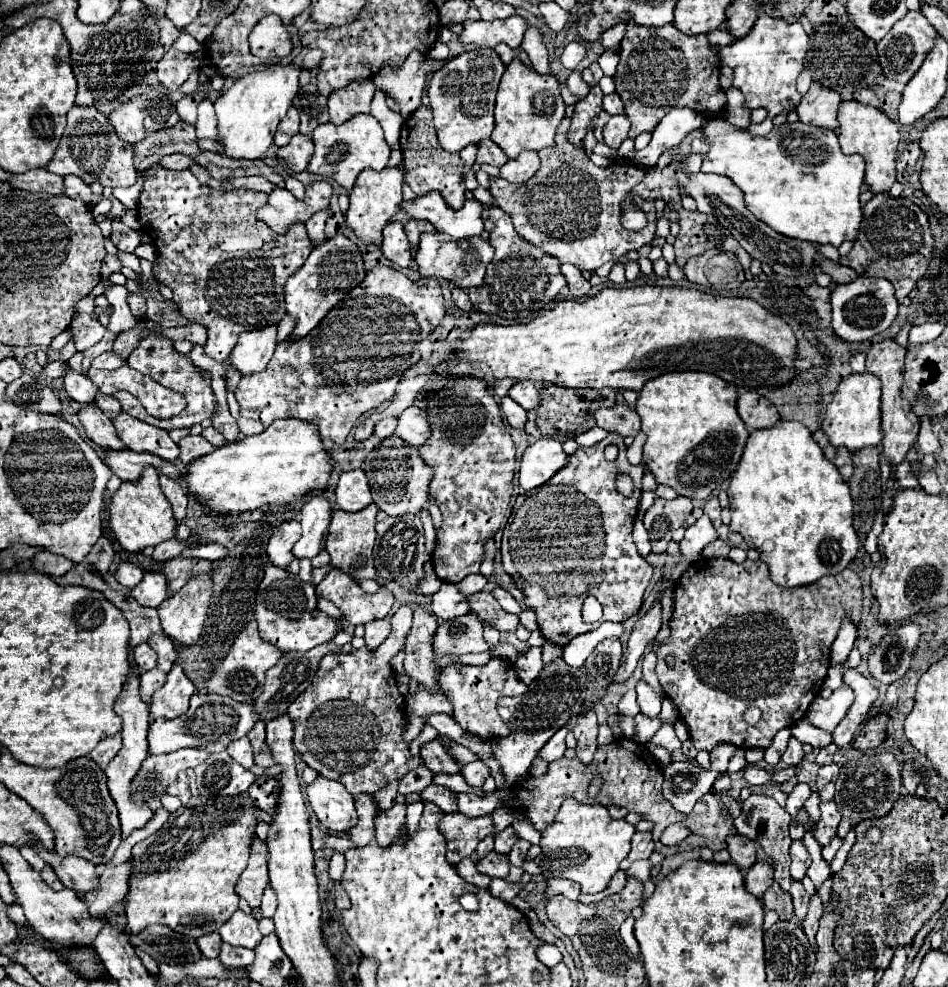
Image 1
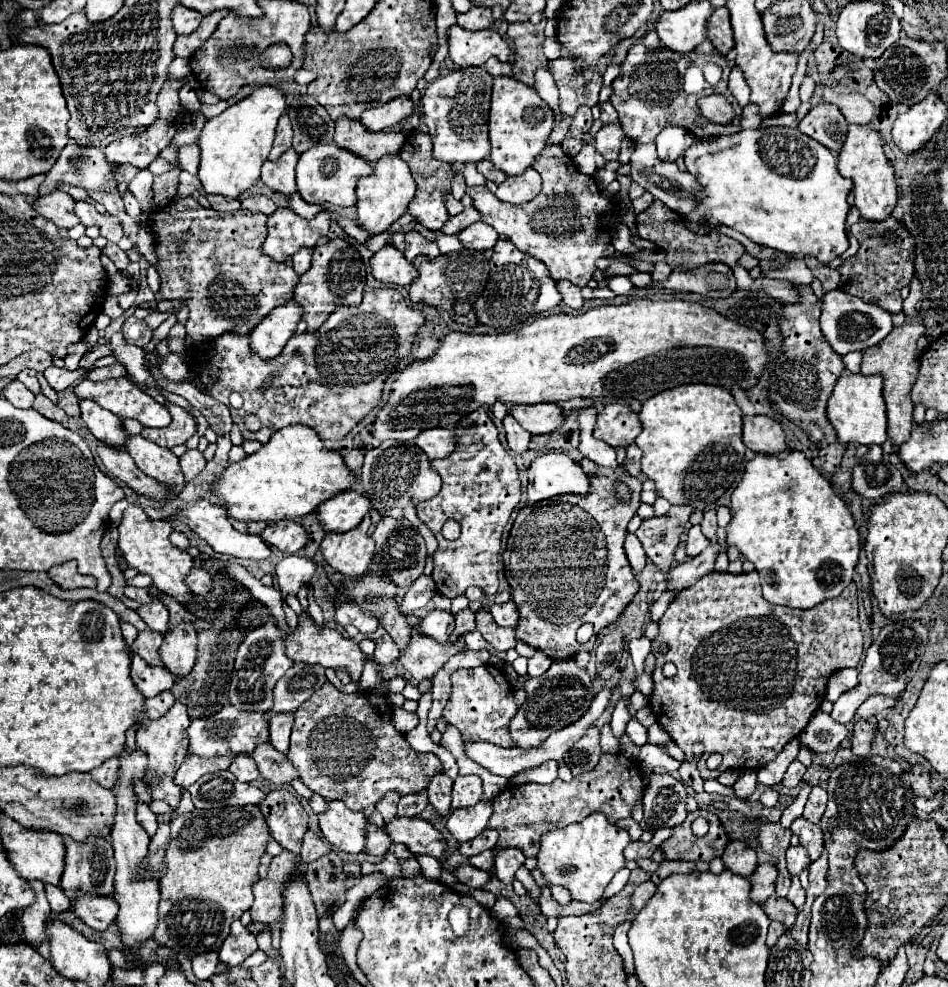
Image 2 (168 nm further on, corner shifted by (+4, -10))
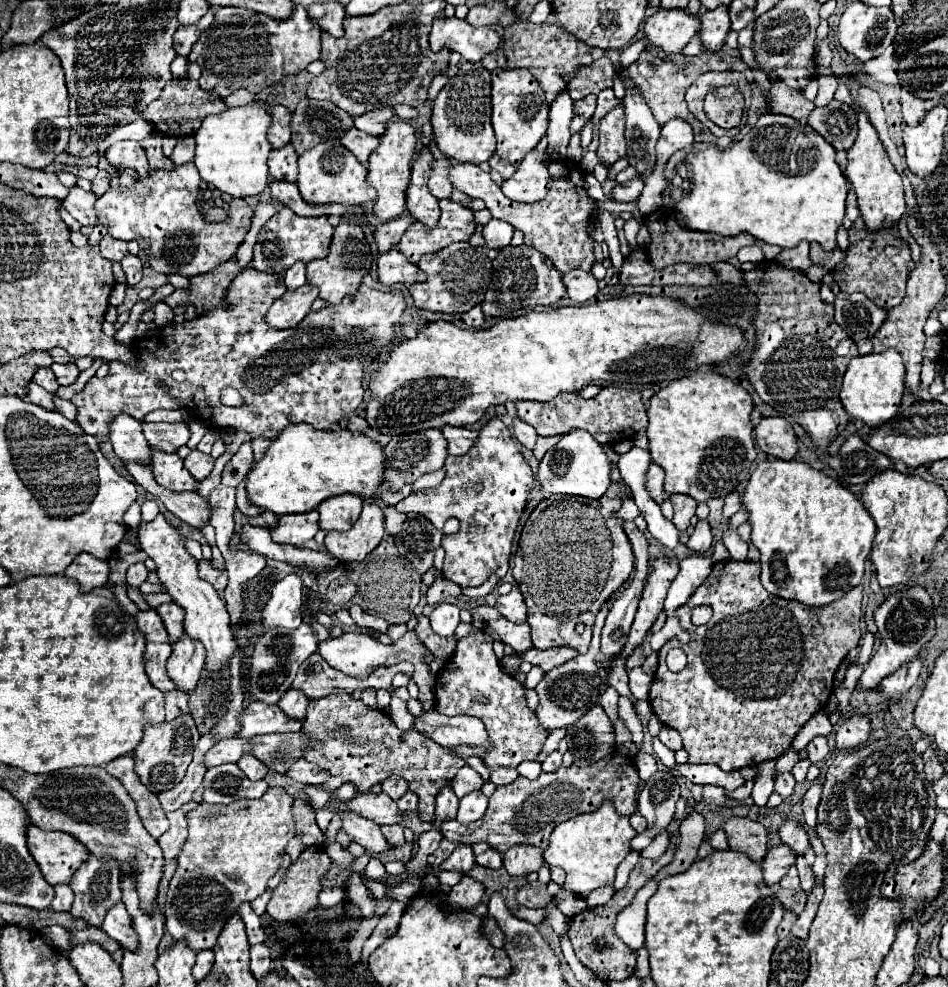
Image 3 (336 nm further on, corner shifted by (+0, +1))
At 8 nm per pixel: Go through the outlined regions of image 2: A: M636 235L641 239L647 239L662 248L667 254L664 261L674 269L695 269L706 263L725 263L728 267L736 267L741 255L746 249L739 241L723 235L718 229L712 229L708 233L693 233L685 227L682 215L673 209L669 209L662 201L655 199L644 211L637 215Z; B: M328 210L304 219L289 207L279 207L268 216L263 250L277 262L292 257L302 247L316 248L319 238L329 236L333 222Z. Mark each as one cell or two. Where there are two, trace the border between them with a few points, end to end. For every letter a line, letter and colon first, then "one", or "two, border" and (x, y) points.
A: one
B: one

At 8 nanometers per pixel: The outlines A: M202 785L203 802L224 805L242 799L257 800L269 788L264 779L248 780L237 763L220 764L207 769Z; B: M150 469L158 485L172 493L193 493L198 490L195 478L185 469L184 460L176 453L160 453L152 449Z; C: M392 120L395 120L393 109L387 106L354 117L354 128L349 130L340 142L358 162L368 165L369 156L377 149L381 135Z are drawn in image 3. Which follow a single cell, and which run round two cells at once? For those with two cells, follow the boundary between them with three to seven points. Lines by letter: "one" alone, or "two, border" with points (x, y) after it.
A: one
B: one
C: two, border (354, 128), (356, 127), (371, 135), (380, 136)

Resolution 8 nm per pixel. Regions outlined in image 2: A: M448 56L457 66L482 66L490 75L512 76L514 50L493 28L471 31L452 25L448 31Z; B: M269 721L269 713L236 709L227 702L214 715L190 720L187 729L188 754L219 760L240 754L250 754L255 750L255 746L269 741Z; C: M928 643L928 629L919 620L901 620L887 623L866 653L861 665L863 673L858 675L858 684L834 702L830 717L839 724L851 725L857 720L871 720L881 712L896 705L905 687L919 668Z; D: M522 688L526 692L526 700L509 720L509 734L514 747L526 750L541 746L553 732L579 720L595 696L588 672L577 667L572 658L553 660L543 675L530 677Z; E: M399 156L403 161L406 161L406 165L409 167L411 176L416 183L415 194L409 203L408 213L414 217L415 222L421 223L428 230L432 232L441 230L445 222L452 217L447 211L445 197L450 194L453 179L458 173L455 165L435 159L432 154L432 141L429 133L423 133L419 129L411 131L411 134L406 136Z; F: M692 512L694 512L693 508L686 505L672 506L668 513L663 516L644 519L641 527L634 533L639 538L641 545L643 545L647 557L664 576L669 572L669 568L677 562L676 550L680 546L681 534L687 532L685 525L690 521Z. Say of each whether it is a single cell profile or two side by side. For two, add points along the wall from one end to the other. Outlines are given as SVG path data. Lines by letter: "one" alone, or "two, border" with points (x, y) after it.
A: two, border (510, 61), (500, 60), (493, 56), (481, 65)
B: one
C: two, border (897, 698), (882, 693), (871, 694), (856, 709), (853, 714), (853, 720)
D: one
E: one
F: one

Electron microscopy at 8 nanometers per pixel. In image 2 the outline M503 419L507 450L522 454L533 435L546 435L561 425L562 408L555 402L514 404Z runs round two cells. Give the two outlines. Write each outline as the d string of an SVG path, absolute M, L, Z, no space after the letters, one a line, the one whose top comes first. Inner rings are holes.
M555 402L534 404L514 404L508 409L509 414L533 435L546 435L561 425L562 408Z
M506 415L505 419L502 420L503 427L506 432L507 450L513 451L517 454L522 454L528 449L528 445L531 440L531 433L523 429L517 421L511 416Z

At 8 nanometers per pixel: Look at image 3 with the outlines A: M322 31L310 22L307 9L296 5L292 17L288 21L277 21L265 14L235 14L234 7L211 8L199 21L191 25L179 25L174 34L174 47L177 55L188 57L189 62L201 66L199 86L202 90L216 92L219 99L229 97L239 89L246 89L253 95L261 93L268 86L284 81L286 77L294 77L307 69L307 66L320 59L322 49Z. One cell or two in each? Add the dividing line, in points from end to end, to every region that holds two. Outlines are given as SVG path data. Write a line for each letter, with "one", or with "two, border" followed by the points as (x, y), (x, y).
A: two, border (214, 9), (212, 23), (196, 39), (188, 56)

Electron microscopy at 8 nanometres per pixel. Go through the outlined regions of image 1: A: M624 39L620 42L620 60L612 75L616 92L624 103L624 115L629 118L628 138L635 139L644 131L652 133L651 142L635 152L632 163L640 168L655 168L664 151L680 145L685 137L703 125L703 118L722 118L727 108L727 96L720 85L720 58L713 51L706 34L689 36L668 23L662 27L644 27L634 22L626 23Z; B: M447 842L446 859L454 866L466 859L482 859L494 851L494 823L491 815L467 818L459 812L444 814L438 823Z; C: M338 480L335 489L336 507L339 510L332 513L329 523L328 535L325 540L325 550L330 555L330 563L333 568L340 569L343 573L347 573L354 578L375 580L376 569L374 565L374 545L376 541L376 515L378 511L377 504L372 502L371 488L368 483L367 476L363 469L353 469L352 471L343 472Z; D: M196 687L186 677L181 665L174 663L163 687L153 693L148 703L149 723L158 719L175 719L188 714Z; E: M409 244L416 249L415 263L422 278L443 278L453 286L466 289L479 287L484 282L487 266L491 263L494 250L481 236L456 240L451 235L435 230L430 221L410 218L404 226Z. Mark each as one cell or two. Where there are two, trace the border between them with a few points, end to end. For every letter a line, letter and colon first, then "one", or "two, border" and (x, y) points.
A: two, border (704, 117), (697, 110), (687, 107), (672, 107), (664, 114), (652, 132)
B: two, border (493, 836), (486, 836), (476, 846), (474, 854)
C: two, border (371, 502), (358, 511), (348, 512), (339, 510)
D: one
E: two, border (435, 230), (428, 233), (423, 232), (419, 236), (419, 242), (414, 247)

